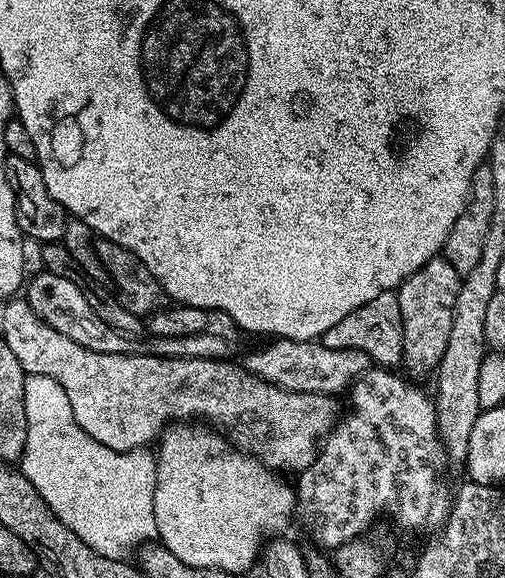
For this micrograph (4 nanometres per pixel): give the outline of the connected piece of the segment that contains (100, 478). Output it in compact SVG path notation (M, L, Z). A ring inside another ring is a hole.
M29 373L25 376L24 402L26 403L26 427L28 430L26 431L24 453L18 459L20 472L30 481L34 487L34 491L38 491L38 495L50 507L50 511L54 511L54 515L58 515L58 519L62 519L62 523L66 523L66 527L70 527L70 531L74 531L74 535L78 535L78 539L82 539L82 543L86 543L86 547L90 547L98 555L106 555L106 559L122 561L131 558L131 553L133 556L139 546L151 542L157 536L156 524L154 523L154 487L156 486L155 456L147 448L133 449L130 453L119 453L110 447L102 447L102 443L90 439L90 435L86 435L86 431L82 431L82 427L78 427L78 423L74 419L74 411L70 411L70 399L66 399L66 391L62 391L62 387L57 381L50 379L50 375Z

